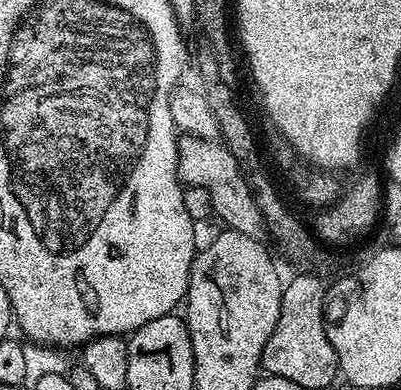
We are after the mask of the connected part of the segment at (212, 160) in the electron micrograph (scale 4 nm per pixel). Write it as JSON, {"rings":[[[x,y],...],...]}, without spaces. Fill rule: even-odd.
{"rings":[[[189,136],[181,137],[176,143],[176,172],[180,175],[180,181],[184,186],[198,186],[206,188],[206,192],[210,192],[212,213],[217,219],[220,217],[224,221],[223,225],[227,229],[237,230],[251,238],[260,238],[263,235],[262,232],[266,230],[263,212],[259,210],[259,206],[255,202],[255,197],[240,170],[238,160],[230,153],[223,141]]]}

